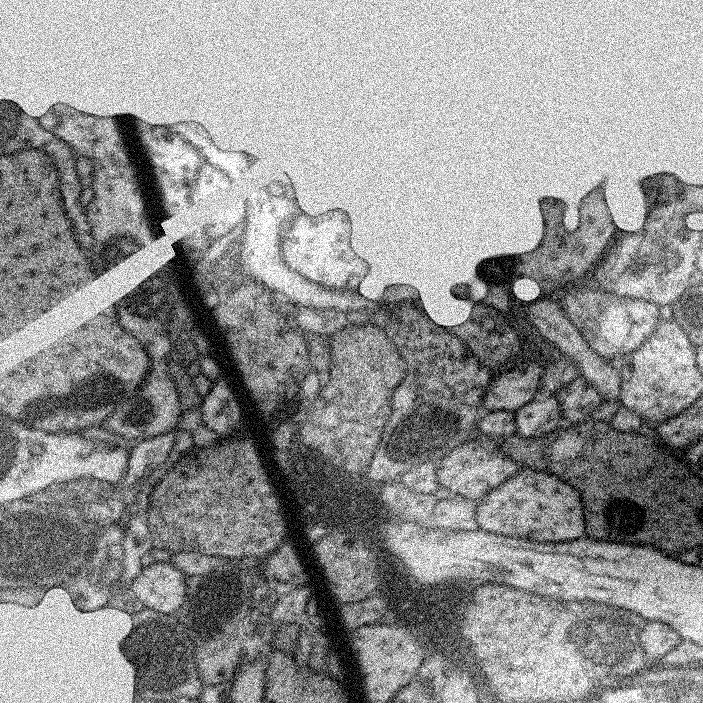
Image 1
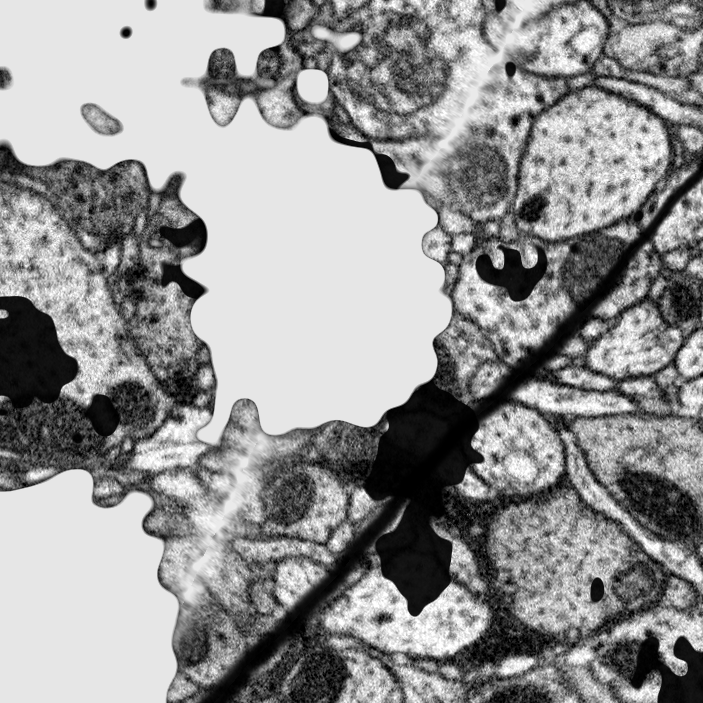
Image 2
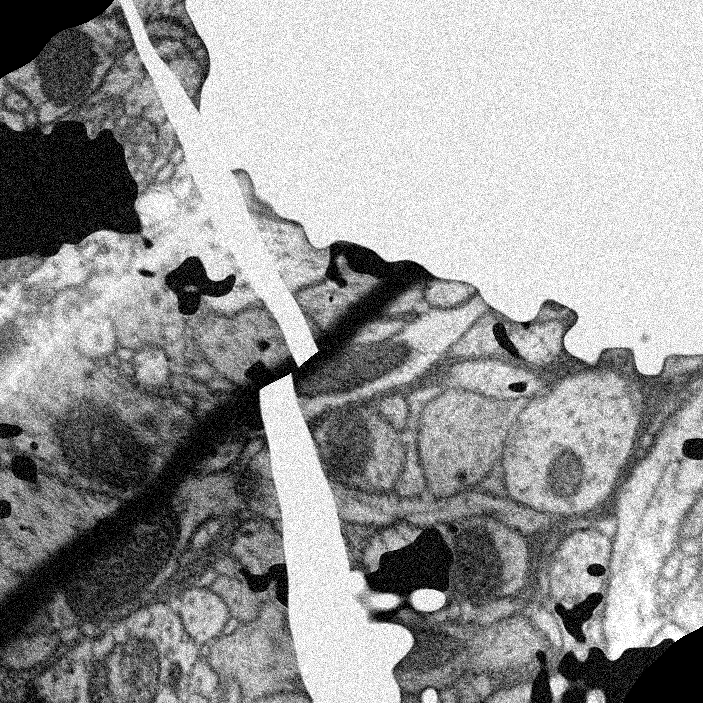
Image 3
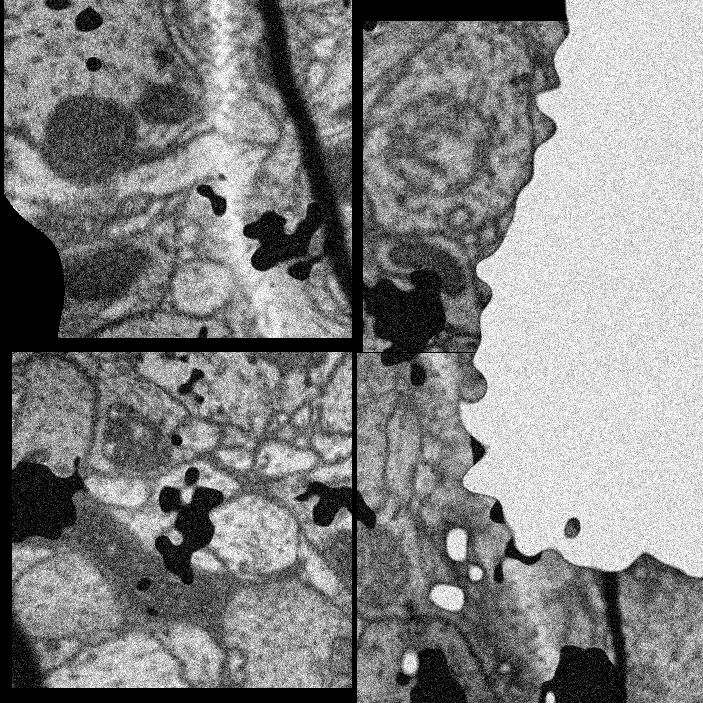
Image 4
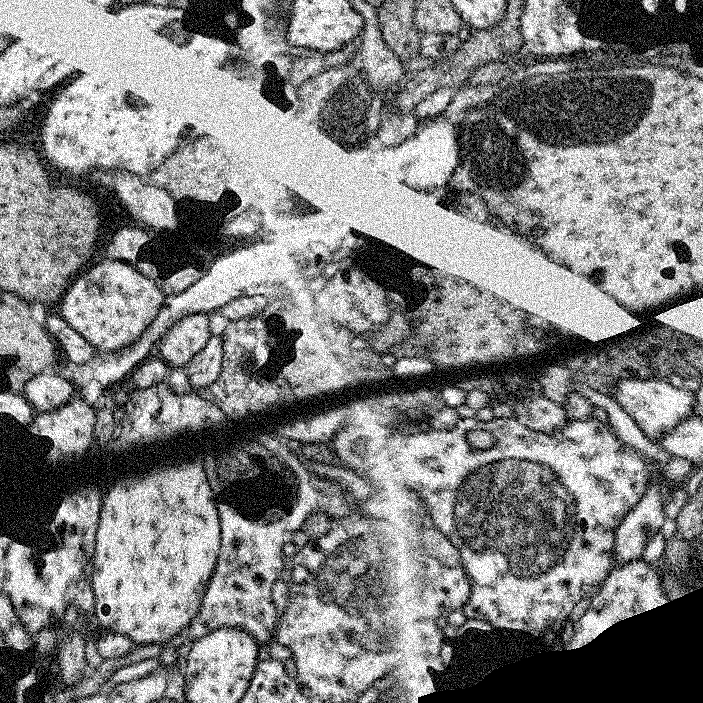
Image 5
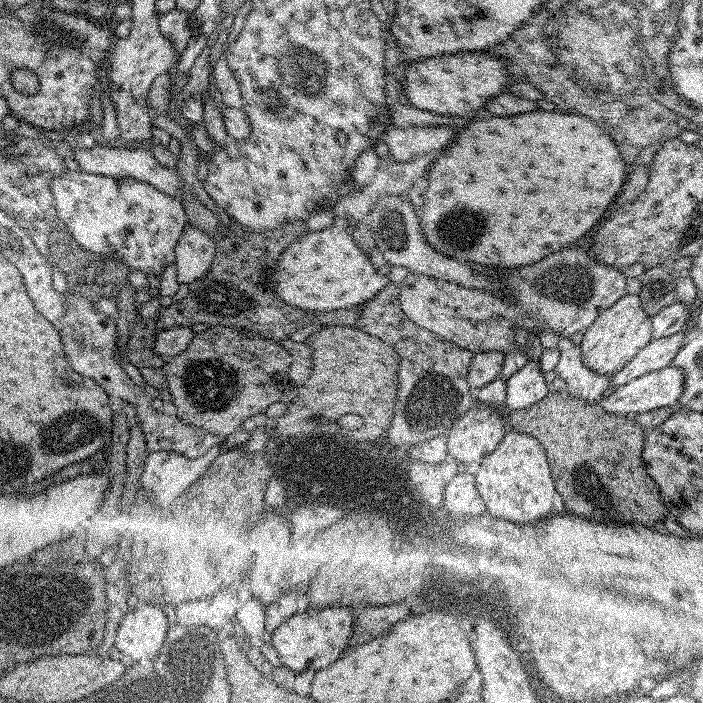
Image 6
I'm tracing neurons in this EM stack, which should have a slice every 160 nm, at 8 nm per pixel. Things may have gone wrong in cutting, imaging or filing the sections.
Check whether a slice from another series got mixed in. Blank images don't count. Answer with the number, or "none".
none

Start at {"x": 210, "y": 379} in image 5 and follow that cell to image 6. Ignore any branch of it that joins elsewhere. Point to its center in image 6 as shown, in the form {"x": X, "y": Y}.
{"x": 484, "y": 369}

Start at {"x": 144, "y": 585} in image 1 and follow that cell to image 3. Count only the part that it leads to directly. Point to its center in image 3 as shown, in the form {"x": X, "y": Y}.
{"x": 203, "y": 613}

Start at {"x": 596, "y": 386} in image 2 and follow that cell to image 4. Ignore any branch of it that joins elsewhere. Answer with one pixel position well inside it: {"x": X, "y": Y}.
{"x": 275, "y": 459}

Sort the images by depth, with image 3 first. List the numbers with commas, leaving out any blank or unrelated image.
3, 5, 2, 4, 6, 1

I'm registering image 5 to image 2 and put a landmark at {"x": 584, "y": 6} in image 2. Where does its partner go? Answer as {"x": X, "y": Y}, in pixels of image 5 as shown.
{"x": 217, "y": 698}

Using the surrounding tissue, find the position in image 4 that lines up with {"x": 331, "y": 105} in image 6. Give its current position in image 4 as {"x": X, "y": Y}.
{"x": 455, "y": 192}

